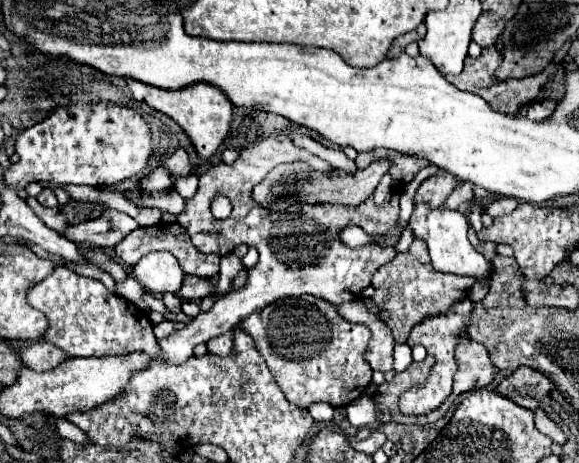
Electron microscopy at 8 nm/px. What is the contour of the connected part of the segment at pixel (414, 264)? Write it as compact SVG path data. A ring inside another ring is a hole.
M415 239L411 247L403 253L397 253L397 257L391 263L381 265L373 275L373 287L375 295L373 301L383 309L387 315L383 321L389 325L393 337L397 343L405 343L407 335L413 325L421 323L425 317L445 315L449 311L451 303L459 303L469 295L471 285L477 279L463 277L463 275L451 275L451 273L439 273L429 263L429 253L423 239Z

